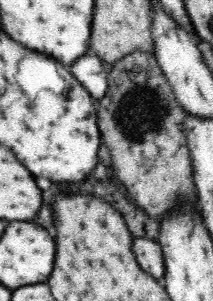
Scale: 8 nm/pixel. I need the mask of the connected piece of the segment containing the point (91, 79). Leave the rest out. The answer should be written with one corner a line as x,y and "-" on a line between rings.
91,52
84,54
67,69
93,99
99,101
107,94
109,74
104,71
102,60
96,55

